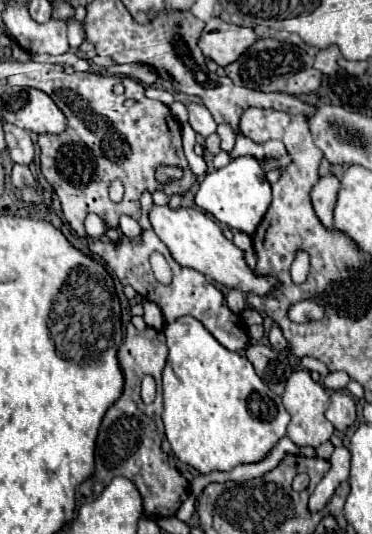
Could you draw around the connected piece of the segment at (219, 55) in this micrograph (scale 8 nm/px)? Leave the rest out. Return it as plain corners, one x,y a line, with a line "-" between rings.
213,17
211,21
207,21
201,33
199,47
203,55
213,59
219,67
227,67
229,63
237,61
239,55
255,43
255,39
257,35
253,33
253,29
237,27

